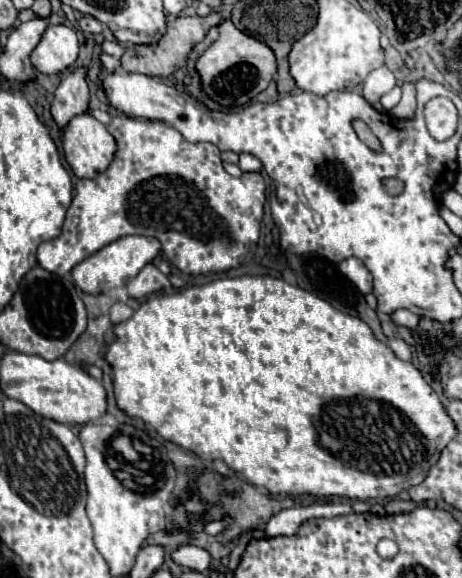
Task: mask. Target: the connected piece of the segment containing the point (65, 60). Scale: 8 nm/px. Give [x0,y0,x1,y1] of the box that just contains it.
[30,26,80,74]

